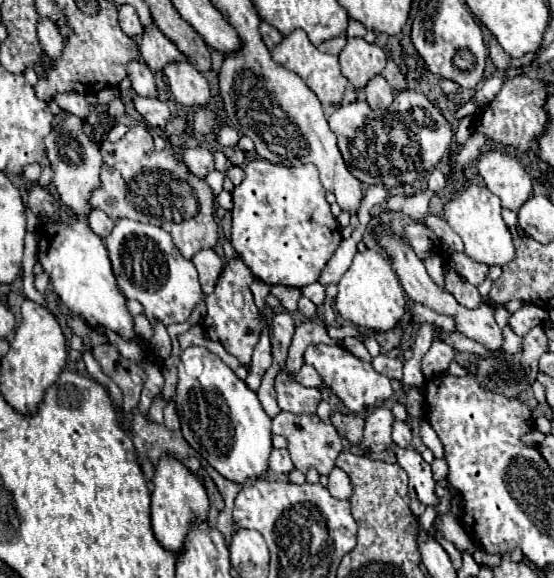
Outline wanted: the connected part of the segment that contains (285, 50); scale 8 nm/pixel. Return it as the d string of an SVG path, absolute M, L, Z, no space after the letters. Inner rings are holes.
M295 30L291 32L289 36L285 36L281 40L281 44L273 50L273 60L281 66L285 66L287 70L295 72L319 98L319 102L323 106L335 106L335 104L341 104L343 102L343 94L345 94L345 88L347 88L347 80L345 76L339 72L339 62L337 62L337 56L331 56L331 54L325 54L325 52L319 52L311 42L309 38L305 36L305 32L301 30Z

